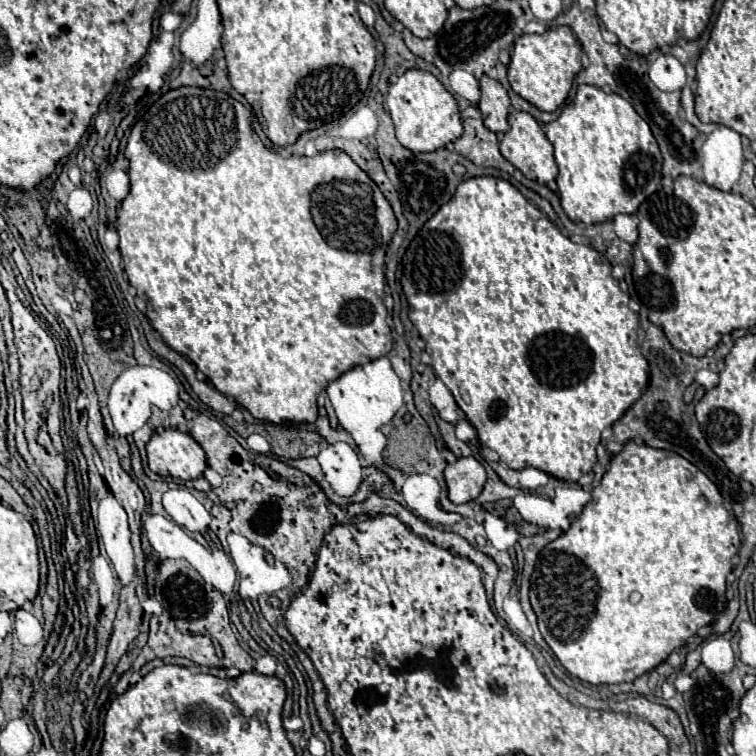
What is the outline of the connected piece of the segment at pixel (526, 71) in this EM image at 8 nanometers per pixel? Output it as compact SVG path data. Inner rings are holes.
M568 26L550 28L544 34L522 34L514 40L512 60L508 64L508 82L512 90L542 112L554 112L568 98L574 76L582 70L582 46Z

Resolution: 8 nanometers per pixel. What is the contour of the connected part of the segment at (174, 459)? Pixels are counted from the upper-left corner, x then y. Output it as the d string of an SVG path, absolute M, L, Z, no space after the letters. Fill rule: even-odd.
M164 430L146 444L148 466L158 476L196 480L206 470L206 454L200 444L180 430Z

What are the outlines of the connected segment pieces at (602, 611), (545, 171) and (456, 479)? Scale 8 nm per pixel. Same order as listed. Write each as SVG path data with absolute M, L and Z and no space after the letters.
M628 442L620 454L612 458L610 470L604 474L600 484L592 490L592 500L584 506L582 514L570 524L570 528L552 540L540 552L534 572L530 576L530 604L538 616L538 628L560 660L560 664L576 678L588 684L622 684L632 682L638 676L654 670L662 664L668 654L680 648L690 636L702 626L712 624L726 610L726 574L732 570L732 558L738 554L740 534L734 520L732 508L724 502L712 480L700 472L694 464L678 456L676 452L650 448L640 442Z
M512 112L508 116L508 124L510 124L510 130L504 134L500 142L502 156L510 164L514 164L528 180L534 180L538 184L548 184L550 180L554 180L558 176L558 166L554 162L554 148L548 142L542 126L526 112Z
M458 458L444 470L448 486L448 498L454 504L466 504L474 500L486 482L486 470L476 458Z

